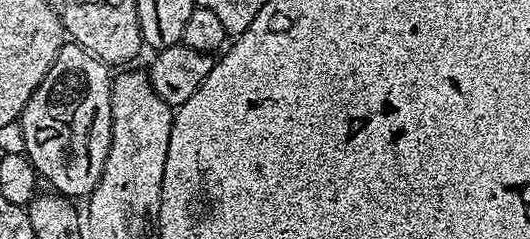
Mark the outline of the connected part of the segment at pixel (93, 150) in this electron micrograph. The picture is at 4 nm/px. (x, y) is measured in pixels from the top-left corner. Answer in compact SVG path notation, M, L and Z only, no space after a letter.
M65 43L58 51L50 71L46 71L42 83L38 83L34 95L30 95L18 122L20 133L24 136L23 152L36 168L37 174L43 180L45 177L55 192L63 193L69 199L84 199L96 190L112 142L111 102L112 77L109 66L102 64L92 53L87 53L81 45Z

